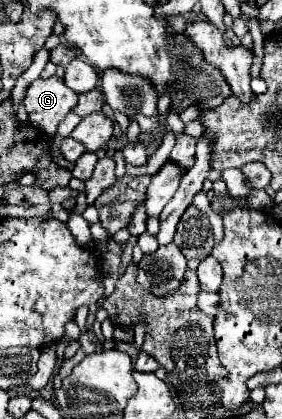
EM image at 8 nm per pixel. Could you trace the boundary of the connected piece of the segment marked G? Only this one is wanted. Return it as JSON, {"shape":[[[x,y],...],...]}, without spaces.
{"shape":[[[51,76],[45,80],[37,78],[27,86],[23,98],[29,122],[47,136],[55,134],[57,124],[67,116],[67,112],[75,104],[77,104],[77,94],[69,90],[65,80],[59,76]]]}

